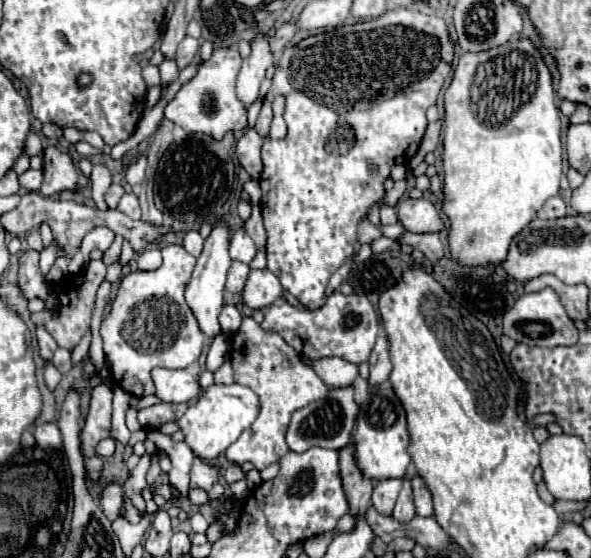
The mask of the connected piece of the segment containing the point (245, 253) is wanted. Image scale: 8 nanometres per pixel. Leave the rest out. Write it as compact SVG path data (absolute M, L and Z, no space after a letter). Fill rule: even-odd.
M237 229L229 241L229 255L231 259L243 261L243 263L251 263L251 259L255 257L257 247L253 243L253 239L245 233L245 229Z

